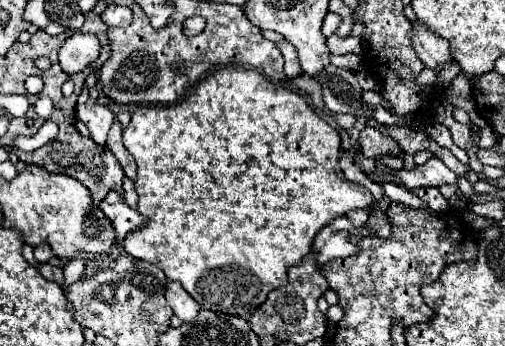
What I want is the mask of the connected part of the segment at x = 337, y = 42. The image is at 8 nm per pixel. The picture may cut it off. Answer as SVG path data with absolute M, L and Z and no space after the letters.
M330 36L330 38L326 38L326 42L328 42L328 50L332 54L358 54L358 56L364 54L364 40L362 38Z

